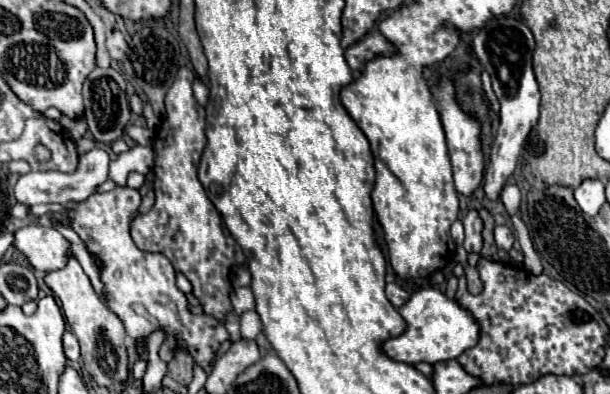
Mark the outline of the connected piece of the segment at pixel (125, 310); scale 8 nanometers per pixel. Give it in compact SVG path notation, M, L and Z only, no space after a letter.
M117 186L111 192L93 194L91 198L87 198L87 202L75 204L75 210L69 212L69 218L73 222L71 226L81 236L87 250L101 256L101 280L105 284L109 308L125 324L127 334L133 340L147 340L155 330L163 330L165 338L173 334L175 340L183 340L187 344L195 366L211 374L215 354L221 344L229 340L229 332L225 330L221 320L207 314L193 314L189 310L187 296L175 284L175 270L163 254L145 252L135 246L131 238L131 222L135 216L139 216L139 204L141 196L137 190L129 186Z

